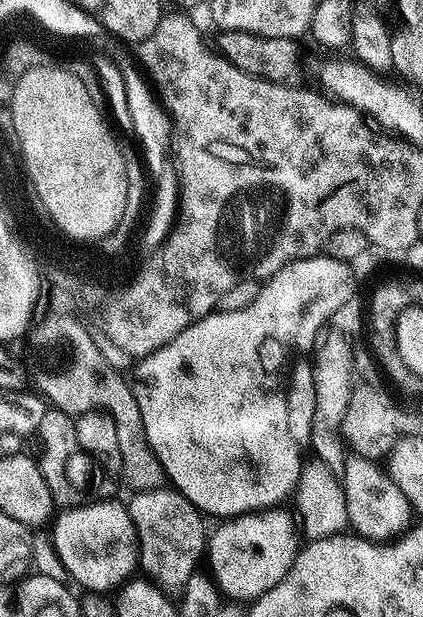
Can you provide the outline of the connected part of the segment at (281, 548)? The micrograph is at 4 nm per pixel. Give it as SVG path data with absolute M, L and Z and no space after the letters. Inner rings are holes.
M267 509L265 511L251 511L249 515L235 515L227 518L218 528L211 530L208 535L208 563L209 574L213 575L218 590L230 601L253 601L268 589L272 589L292 569L294 558L300 550L300 531L296 526L296 519L289 510Z

